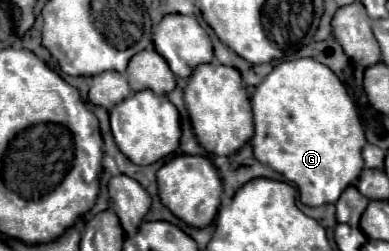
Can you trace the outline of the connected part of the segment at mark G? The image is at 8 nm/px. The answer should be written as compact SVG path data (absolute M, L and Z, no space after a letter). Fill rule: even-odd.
M299 58L282 61L274 71L256 87L252 95L252 109L254 109L254 157L270 165L274 171L282 173L284 179L296 183L300 191L300 201L308 207L336 203L340 193L352 185L360 171L364 169L362 147L366 145L357 106L345 85L334 75L330 67L313 58Z

